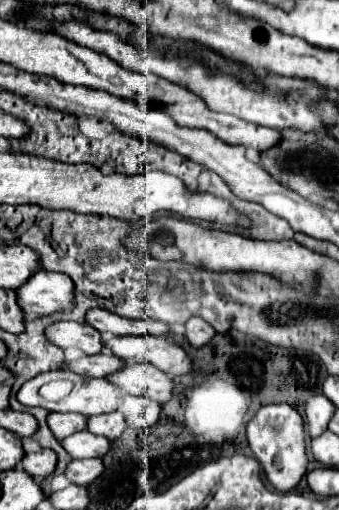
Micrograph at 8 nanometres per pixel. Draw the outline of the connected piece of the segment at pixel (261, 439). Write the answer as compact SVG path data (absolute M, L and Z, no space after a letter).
M267 404L263 406L247 424L247 440L261 462L267 480L281 492L293 490L299 480L305 476L309 460L305 452L305 428L301 414L289 404Z

